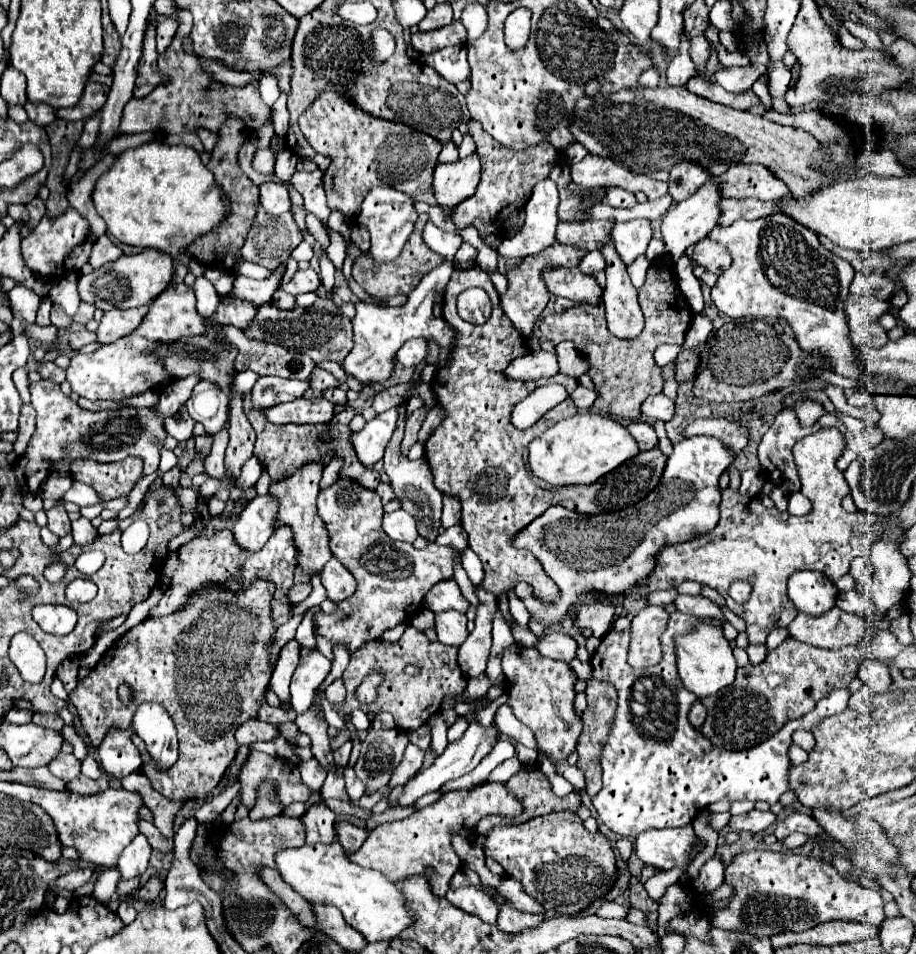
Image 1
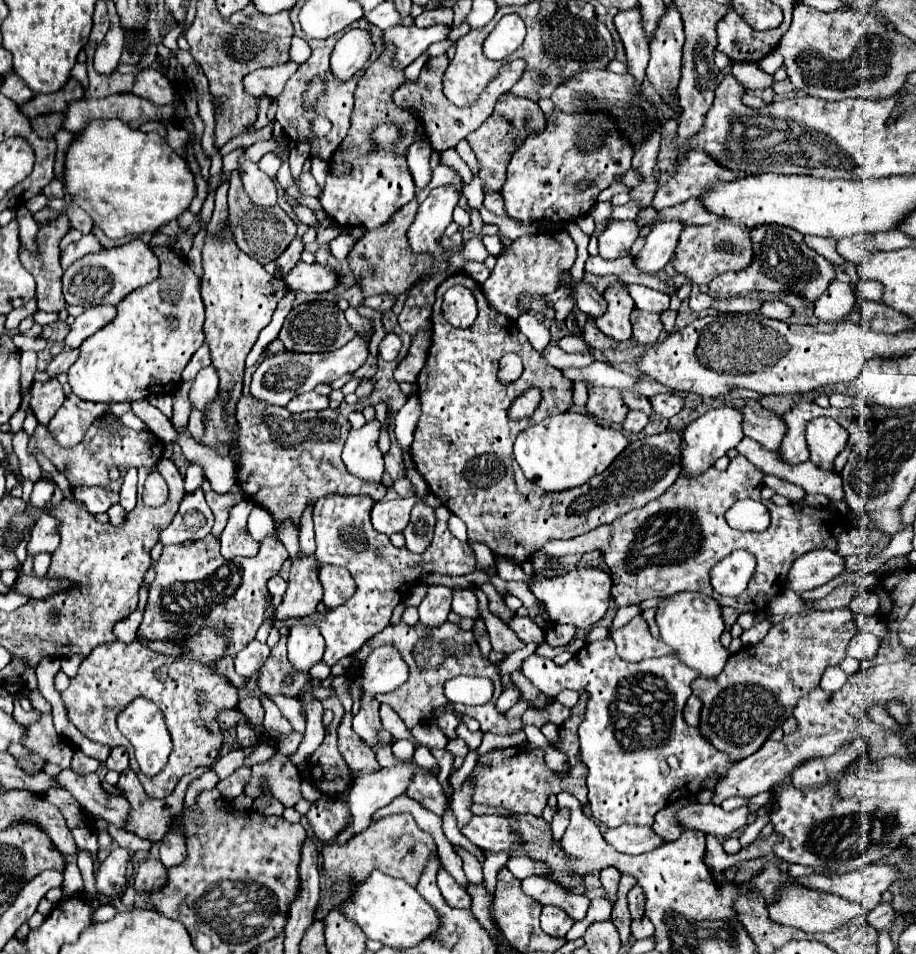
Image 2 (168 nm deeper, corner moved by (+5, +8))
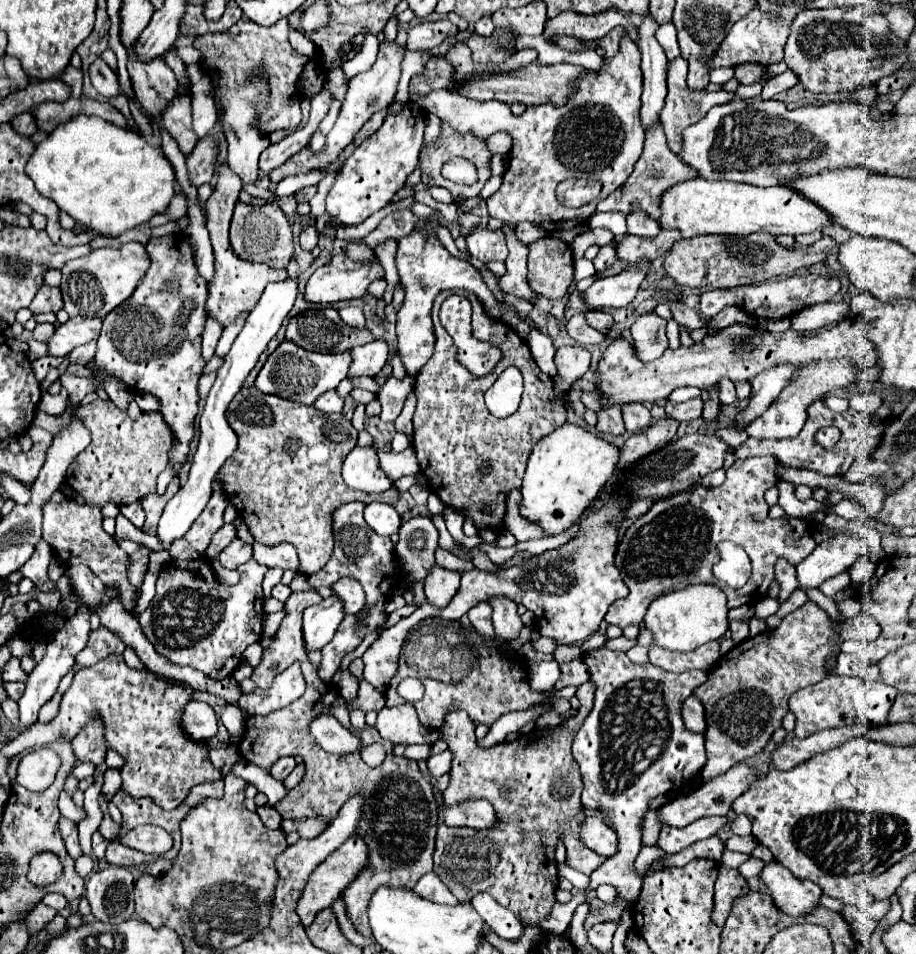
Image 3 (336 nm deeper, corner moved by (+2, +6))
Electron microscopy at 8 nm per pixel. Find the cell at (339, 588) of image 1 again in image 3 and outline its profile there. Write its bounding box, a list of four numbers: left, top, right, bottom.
[332,577,364,614]

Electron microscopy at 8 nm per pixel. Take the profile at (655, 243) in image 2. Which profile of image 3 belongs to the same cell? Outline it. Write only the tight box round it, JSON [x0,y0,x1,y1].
[582,261,650,311]

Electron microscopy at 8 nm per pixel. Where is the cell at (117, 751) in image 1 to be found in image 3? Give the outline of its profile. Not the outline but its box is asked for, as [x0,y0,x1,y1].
[102,769,122,801]

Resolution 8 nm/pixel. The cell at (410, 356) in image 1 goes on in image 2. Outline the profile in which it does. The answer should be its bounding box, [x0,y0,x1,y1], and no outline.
[379,333,401,361]

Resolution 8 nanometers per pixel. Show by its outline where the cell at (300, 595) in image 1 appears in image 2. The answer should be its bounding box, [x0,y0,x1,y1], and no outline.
[267,575,287,597]

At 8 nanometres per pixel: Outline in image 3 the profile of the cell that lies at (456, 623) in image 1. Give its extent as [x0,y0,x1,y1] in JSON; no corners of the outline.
[424,565,462,607]

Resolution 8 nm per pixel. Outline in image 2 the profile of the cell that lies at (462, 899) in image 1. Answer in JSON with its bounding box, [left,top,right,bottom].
[437,869,471,909]

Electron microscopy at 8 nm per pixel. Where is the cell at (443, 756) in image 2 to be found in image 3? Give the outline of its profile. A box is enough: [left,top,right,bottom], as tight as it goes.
[376,703,440,745]

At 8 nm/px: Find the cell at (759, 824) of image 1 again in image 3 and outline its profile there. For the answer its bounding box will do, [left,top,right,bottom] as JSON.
[656,817,728,853]

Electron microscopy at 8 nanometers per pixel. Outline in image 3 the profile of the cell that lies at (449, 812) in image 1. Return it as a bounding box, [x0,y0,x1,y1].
[296,837,368,929]

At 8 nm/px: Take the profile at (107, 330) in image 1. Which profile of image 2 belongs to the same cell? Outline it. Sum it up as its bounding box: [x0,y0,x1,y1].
[65,305,115,347]

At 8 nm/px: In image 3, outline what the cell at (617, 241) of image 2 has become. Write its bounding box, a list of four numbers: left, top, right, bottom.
[594,245,616,271]

